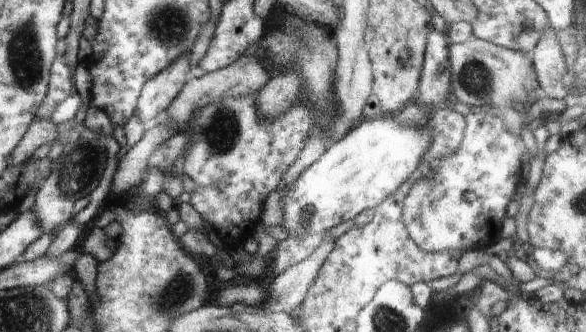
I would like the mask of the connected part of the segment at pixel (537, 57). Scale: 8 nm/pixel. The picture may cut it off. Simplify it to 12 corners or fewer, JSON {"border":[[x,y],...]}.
{"border":[[553,27],[530,55],[545,96],[563,98],[567,64]]}

